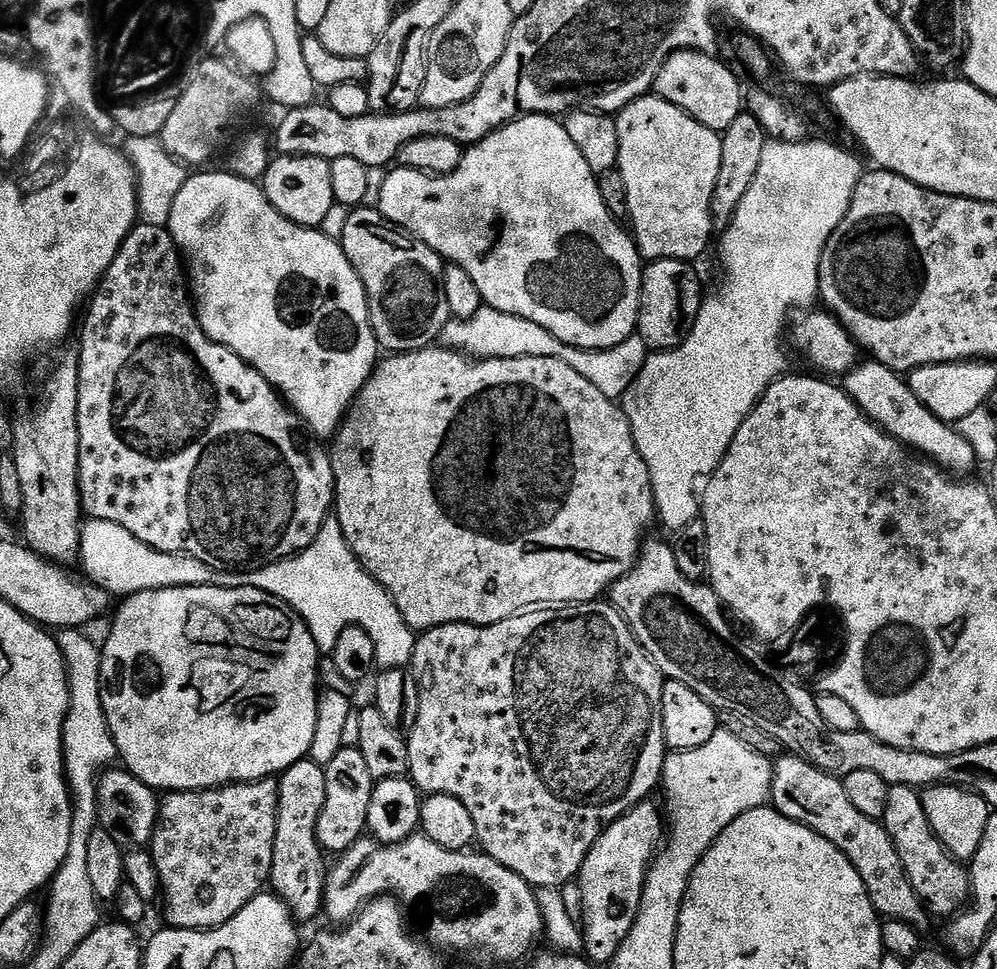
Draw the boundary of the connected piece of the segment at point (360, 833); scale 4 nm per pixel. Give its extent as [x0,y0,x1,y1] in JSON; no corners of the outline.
[316,747,374,854]

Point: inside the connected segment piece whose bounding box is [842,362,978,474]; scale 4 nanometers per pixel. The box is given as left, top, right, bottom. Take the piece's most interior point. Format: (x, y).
(881, 393)

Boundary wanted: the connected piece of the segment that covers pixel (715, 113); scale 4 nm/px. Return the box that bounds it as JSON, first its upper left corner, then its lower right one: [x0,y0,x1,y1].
[654,52,746,133]

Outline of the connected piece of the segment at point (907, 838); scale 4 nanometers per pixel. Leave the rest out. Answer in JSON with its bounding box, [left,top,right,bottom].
[882,786,970,918]

